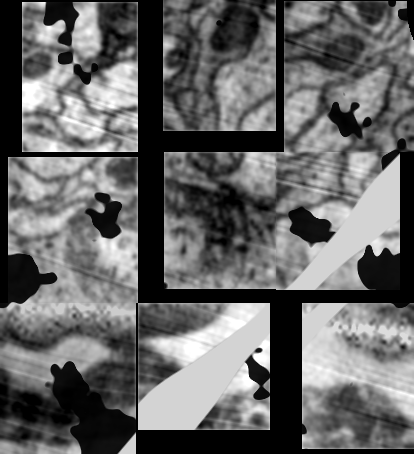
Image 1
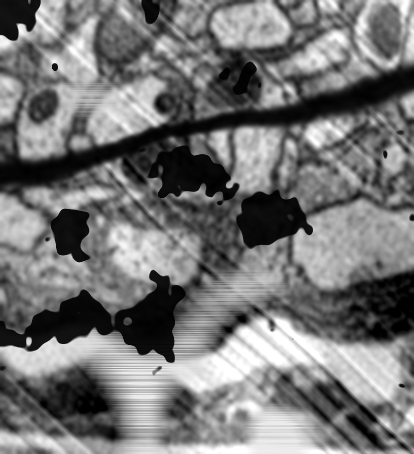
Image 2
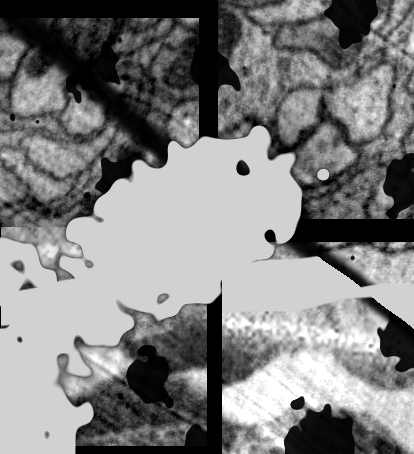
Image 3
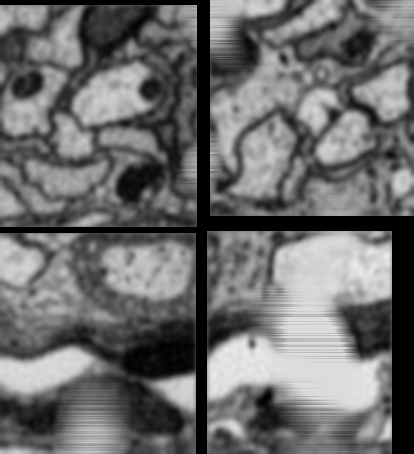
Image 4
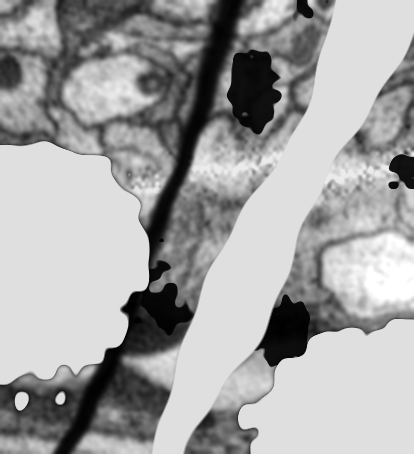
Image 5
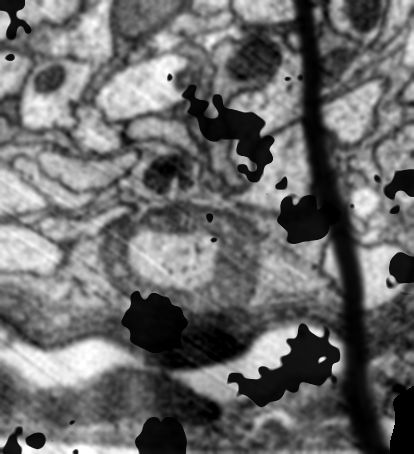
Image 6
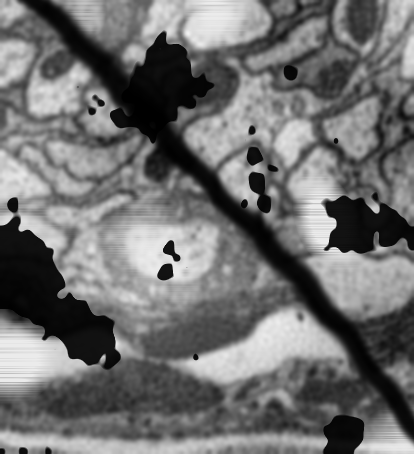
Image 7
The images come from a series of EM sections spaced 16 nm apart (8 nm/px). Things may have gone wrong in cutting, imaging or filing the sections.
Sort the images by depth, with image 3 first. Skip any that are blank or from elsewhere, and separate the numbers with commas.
3, 1, 5, 6, 7, 2, 4

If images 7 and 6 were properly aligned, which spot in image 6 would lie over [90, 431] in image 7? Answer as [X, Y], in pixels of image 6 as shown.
[92, 438]

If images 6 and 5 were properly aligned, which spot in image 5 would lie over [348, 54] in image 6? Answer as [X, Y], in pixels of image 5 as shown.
[315, 31]

